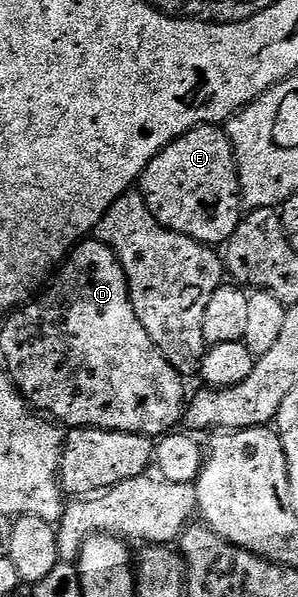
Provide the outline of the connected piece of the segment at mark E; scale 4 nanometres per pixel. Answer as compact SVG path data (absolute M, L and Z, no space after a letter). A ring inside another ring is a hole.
M220 126L196 127L167 145L147 165L139 180L139 194L145 198L147 209L168 231L183 233L206 245L223 245L235 233L243 218L241 182L237 162L228 134Z

